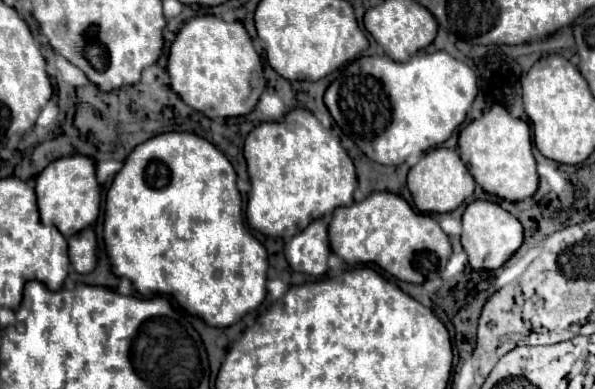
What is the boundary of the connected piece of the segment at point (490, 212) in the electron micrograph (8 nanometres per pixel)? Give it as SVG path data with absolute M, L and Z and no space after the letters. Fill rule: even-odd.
M475 200L467 206L463 214L461 244L469 254L469 264L475 270L495 270L501 268L523 244L523 226L515 216L511 216L499 204L489 200Z

